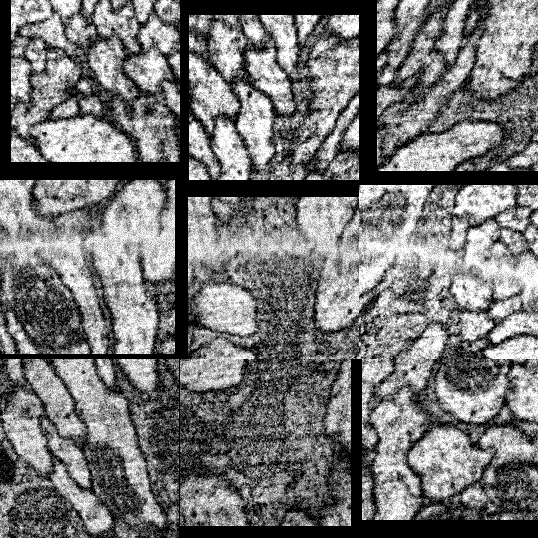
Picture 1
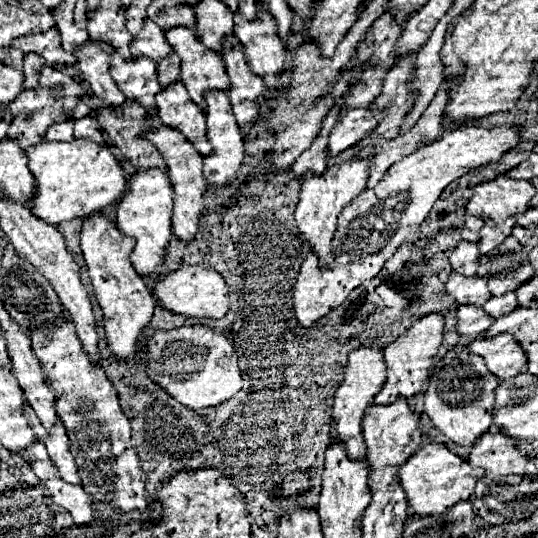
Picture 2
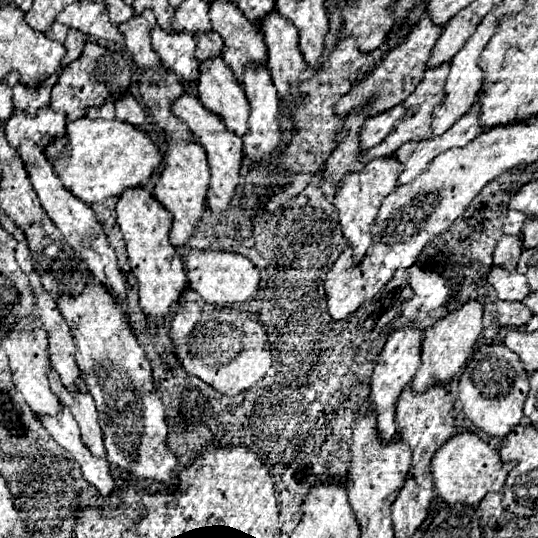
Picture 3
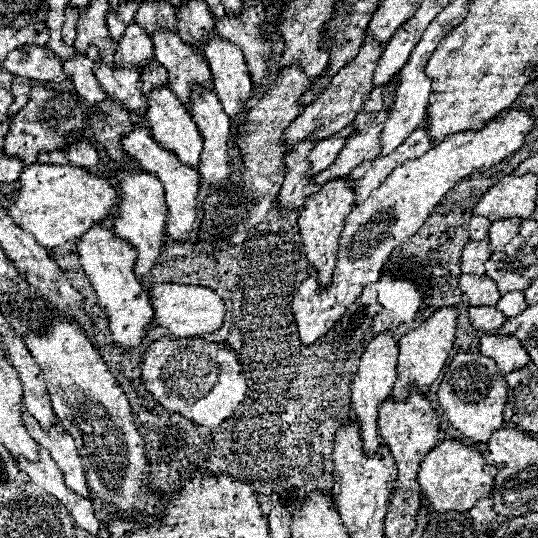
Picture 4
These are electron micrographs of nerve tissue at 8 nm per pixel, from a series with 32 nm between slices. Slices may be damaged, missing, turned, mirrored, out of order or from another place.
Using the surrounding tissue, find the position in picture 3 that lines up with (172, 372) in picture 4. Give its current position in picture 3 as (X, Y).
(196, 338)

